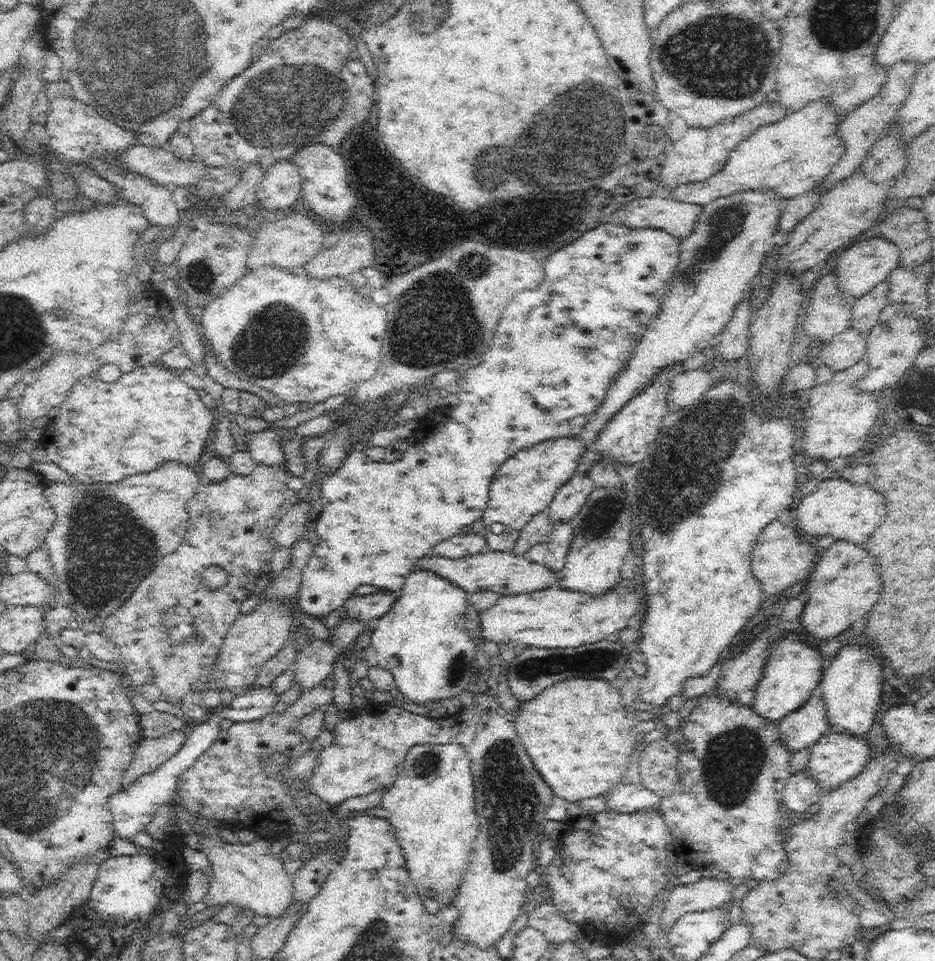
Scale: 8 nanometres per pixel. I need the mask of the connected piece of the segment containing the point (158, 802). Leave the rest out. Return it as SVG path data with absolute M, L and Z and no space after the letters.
M209 716L201 724L188 728L184 742L176 750L174 756L164 762L156 772L136 780L126 792L119 791L116 796L112 796L110 809L113 814L113 828L116 839L120 838L125 842L126 840L130 841L138 832L145 830L146 824L154 820L154 814L156 814L158 808L163 807L177 796L176 786L183 770L190 767L198 756L208 750L208 746L212 744L212 740L214 740L214 736L218 734L220 728L221 725L218 724L216 716Z

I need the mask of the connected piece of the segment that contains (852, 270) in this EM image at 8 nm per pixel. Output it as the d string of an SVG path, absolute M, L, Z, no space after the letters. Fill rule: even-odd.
M882 235L874 238L859 240L855 245L846 249L836 264L836 271L839 273L840 287L854 297L863 296L876 284L886 279L893 268L899 265L901 252L899 246L893 241L884 238Z

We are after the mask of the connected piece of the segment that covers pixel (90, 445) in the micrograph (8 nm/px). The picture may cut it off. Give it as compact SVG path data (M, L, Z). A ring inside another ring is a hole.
M156 368L154 380L162 390L144 390L144 372L124 374L118 382L104 382L86 375L76 380L58 405L60 414L51 419L42 436L46 460L57 464L76 480L106 480L118 482L128 476L147 473L160 466L166 458L197 464L214 418L214 409L200 402L195 390L179 379L179 374Z

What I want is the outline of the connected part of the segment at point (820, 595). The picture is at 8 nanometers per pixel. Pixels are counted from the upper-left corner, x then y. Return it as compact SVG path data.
M836 539L827 549L820 550L818 562L813 568L805 592L808 600L801 619L805 632L812 638L832 639L846 630L858 616L868 612L882 592L880 564L862 544L851 540Z

